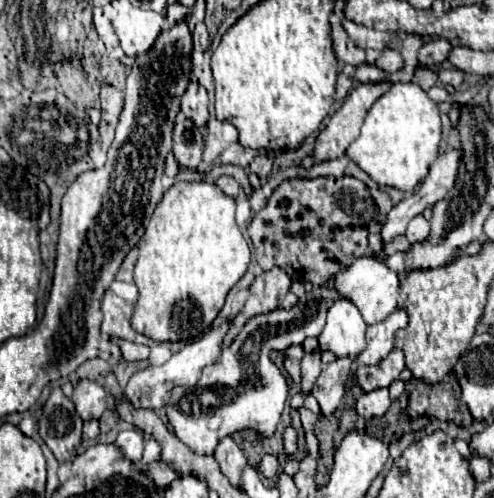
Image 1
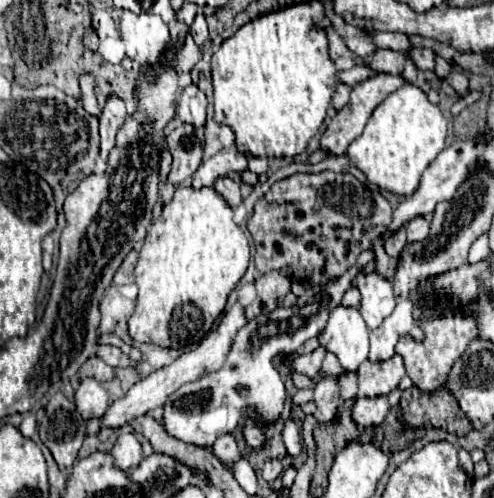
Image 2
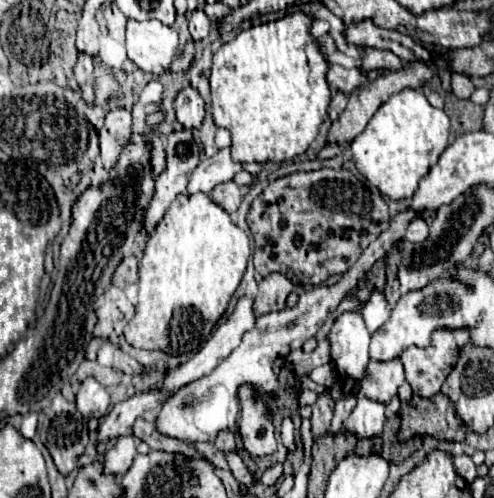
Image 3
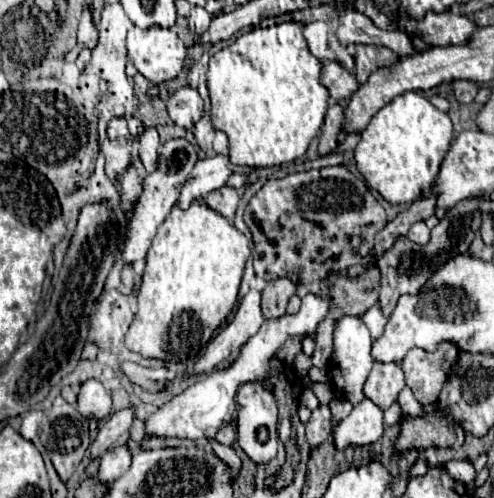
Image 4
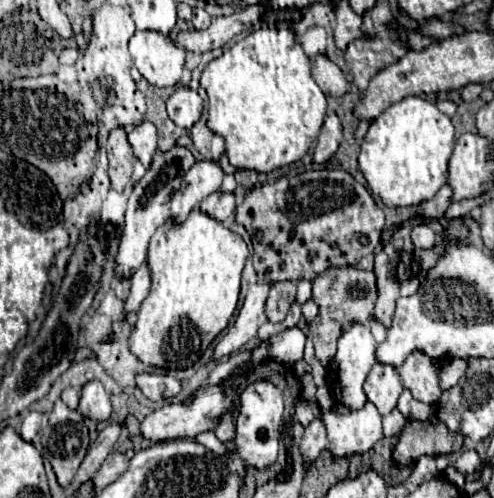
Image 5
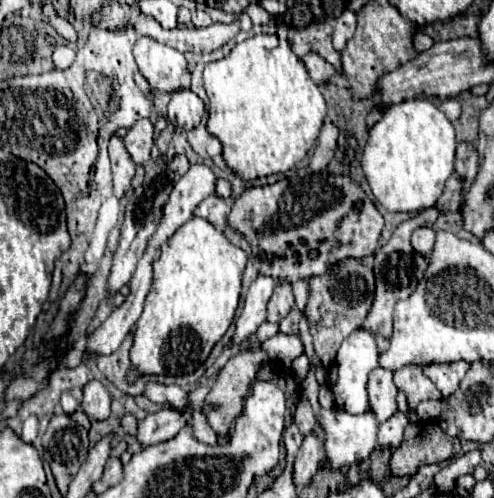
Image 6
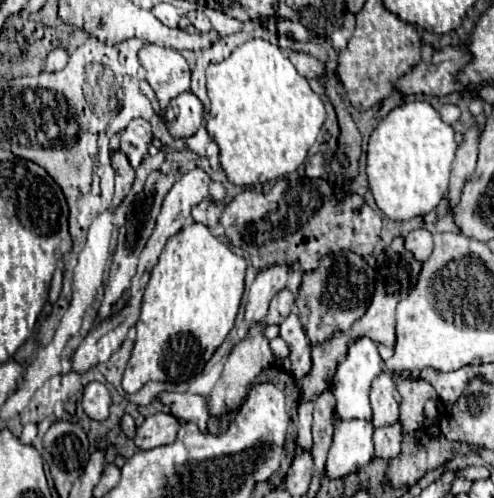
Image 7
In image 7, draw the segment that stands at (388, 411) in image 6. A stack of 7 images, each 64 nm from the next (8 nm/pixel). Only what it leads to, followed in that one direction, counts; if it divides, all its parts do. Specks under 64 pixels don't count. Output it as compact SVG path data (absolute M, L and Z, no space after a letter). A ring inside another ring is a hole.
M382 372L374 382L372 382L372 392L370 392L370 404L372 404L372 424L374 428L380 426L390 426L398 422L398 402L394 400L394 380L390 372Z

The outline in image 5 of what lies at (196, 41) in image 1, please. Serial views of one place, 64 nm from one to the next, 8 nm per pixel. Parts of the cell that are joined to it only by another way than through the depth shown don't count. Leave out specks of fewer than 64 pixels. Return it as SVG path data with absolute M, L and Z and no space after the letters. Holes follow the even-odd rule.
M194 8L192 25L194 28L206 28L211 24L211 16L203 8Z

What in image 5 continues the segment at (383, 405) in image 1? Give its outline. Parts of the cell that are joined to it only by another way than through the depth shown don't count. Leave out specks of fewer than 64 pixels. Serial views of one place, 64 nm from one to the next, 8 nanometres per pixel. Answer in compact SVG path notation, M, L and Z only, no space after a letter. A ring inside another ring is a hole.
M370 402L358 412L340 414L336 410L318 410L316 414L324 416L328 450L334 458L364 454L382 438L382 416Z

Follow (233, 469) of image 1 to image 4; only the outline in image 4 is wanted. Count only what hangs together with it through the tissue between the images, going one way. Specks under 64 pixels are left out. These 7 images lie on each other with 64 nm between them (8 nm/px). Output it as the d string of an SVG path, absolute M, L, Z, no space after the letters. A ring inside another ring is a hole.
M226 424L224 428L220 428L220 432L214 436L220 444L226 444L226 446L230 446L234 440L236 440L236 428L234 428L234 424Z

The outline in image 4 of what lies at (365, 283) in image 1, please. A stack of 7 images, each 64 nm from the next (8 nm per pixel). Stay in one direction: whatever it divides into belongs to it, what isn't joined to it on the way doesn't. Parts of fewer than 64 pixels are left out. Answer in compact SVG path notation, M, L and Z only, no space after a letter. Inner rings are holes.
M376 304L374 308L370 308L370 310L362 316L362 320L366 322L366 326L368 326L368 330L370 330L370 334L372 334L374 340L378 340L378 338L384 334L384 326L386 326L388 320L382 316L378 304Z

